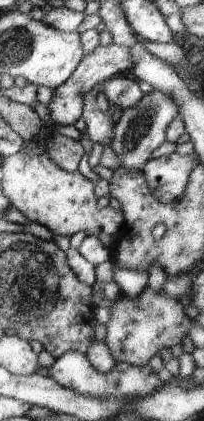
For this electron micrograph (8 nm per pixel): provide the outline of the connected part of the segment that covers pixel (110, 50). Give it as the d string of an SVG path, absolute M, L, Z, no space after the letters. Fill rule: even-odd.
M118 43L99 44L93 51L83 56L82 63L78 65L77 71L73 73L69 80L59 88L53 90L51 102L47 104L50 111L52 123L70 127L82 116L84 108L84 95L91 92L91 89L102 83L103 80L117 76L118 74L130 74L132 69L131 52Z

